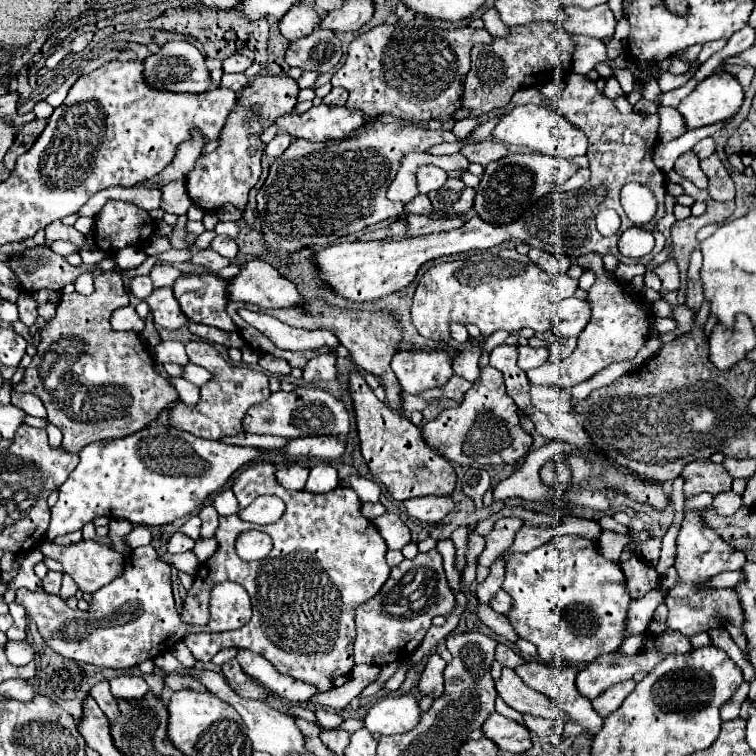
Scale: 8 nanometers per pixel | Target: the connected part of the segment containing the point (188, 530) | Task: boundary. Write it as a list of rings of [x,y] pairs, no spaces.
[[[192,515],[184,525],[182,525],[182,533],[192,537],[192,539],[198,539],[200,537],[200,517],[198,515]]]

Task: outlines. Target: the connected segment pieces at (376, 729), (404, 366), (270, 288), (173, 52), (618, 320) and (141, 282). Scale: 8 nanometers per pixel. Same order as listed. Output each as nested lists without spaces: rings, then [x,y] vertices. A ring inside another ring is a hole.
[[[400,693],[374,703],[364,721],[370,733],[394,735],[412,731],[420,723],[420,715],[418,697],[414,693]]]
[[[398,351],[392,359],[396,373],[406,393],[442,387],[452,375],[452,355],[448,351]]]
[[[260,259],[244,263],[242,271],[230,279],[228,291],[232,301],[254,303],[262,309],[304,307],[304,297],[296,285]]]
[[[170,41],[160,47],[158,53],[144,59],[144,77],[156,89],[176,91],[176,93],[204,93],[210,87],[210,71],[206,69],[204,55],[186,41]]]
[[[588,253],[584,257],[578,257],[578,261],[583,268],[592,269],[597,277],[597,283],[587,292],[587,301],[592,309],[592,319],[584,327],[584,331],[578,335],[578,347],[568,359],[560,363],[544,363],[532,371],[526,371],[530,383],[544,383],[544,385],[556,385],[562,389],[570,389],[590,379],[592,375],[596,375],[610,363],[634,359],[636,353],[644,347],[644,343],[650,337],[648,331],[650,331],[650,321],[652,321],[652,305],[644,303],[644,299],[640,303],[640,297],[632,293],[632,287],[628,281],[608,277],[604,273],[600,255]]]
[[[132,277],[130,281],[128,281],[128,289],[130,289],[130,293],[134,295],[134,297],[138,297],[138,299],[146,299],[150,293],[152,293],[152,281],[150,281],[150,277]]]

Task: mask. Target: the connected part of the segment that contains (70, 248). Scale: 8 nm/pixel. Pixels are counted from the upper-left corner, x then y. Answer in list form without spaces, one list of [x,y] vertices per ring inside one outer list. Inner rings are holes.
[[[54,241],[50,244],[51,249],[62,256],[67,256],[72,253],[79,253],[80,250],[69,241]]]

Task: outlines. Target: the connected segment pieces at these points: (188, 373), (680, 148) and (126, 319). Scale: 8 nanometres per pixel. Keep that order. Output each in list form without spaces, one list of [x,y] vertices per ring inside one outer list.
[[[188,363],[188,365],[184,367],[184,379],[188,379],[190,383],[194,383],[194,385],[202,387],[204,383],[208,383],[208,381],[212,379],[212,373],[210,373],[210,371],[206,371],[204,367],[198,367],[198,365]]]
[[[720,121],[720,123],[714,123],[714,125],[708,125],[708,127],[700,127],[700,129],[688,129],[682,137],[674,139],[674,141],[668,141],[668,143],[658,143],[656,145],[656,151],[654,151],[654,163],[664,171],[668,173],[672,167],[674,167],[674,161],[690,151],[700,139],[704,137],[710,137],[712,133],[720,131],[724,127],[726,121]]]
[[[128,305],[124,309],[118,309],[112,315],[112,327],[116,331],[128,331],[128,329],[132,329],[132,331],[140,333],[144,329],[144,321],[138,317],[138,313],[134,311],[134,307]]]

